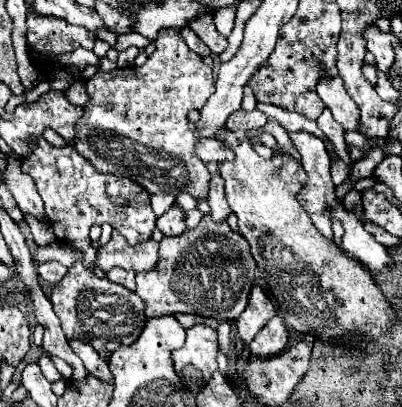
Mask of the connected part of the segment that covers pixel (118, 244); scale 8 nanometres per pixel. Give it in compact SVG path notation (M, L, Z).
M112 231L108 245L98 249L96 263L104 271L110 271L112 267L132 269L136 273L154 271L158 267L158 243L154 239L148 239L132 247L118 231Z

